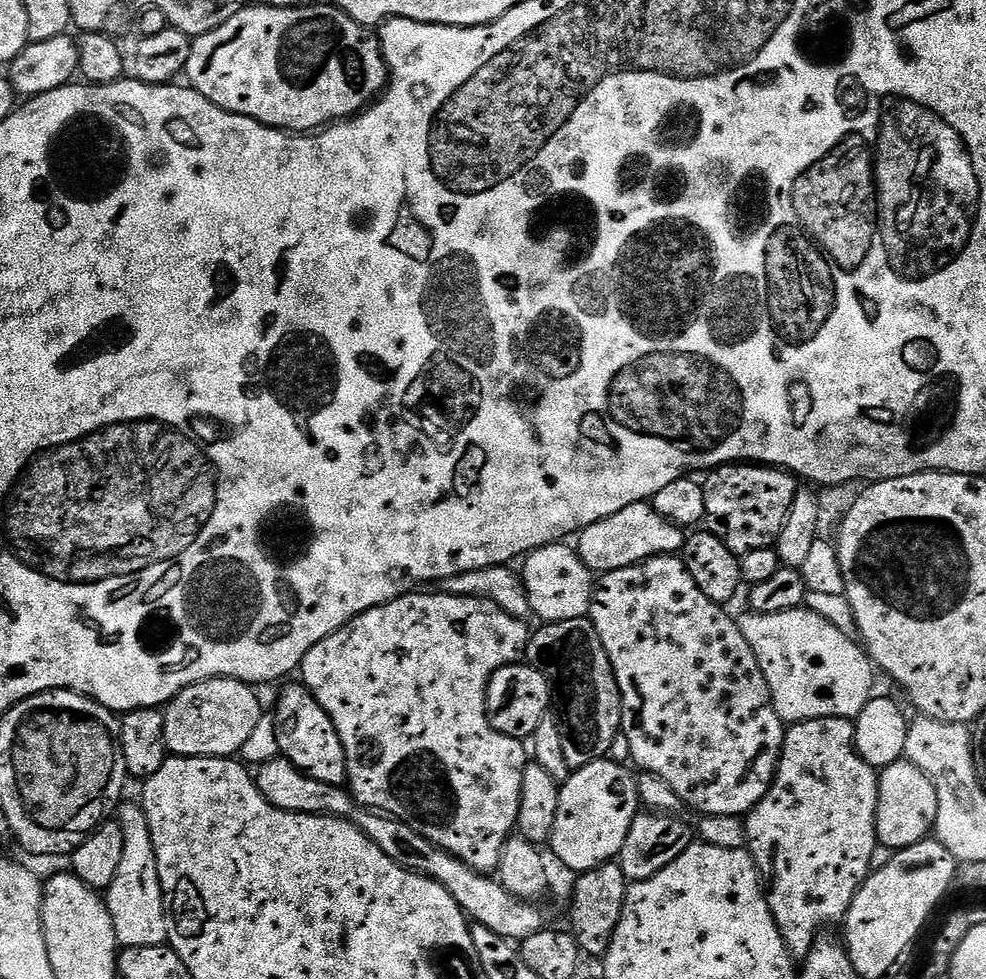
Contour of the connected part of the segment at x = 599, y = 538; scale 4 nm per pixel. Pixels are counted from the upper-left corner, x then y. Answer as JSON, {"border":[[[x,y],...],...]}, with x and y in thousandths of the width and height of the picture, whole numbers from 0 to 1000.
{"border":[[[660,514],[640,515],[602,537],[594,537],[586,544],[586,563],[590,574],[601,586],[612,586],[631,582],[635,578],[652,576],[663,568],[684,568],[693,561],[696,551],[695,540],[671,529],[661,520]]]}

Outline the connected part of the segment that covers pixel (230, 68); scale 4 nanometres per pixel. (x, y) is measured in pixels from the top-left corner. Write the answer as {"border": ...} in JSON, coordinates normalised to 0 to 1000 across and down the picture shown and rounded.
{"border":[[[314,2],[310,6],[298,10],[278,10],[274,6],[249,6],[244,12],[237,14],[237,18],[225,22],[225,27],[212,33],[205,33],[196,40],[193,63],[189,70],[189,82],[200,94],[207,97],[213,104],[217,104],[217,108],[221,108],[225,112],[249,121],[258,121],[262,126],[269,127],[272,131],[284,131],[287,135],[316,137],[346,123],[355,123],[358,118],[365,117],[388,95],[394,85],[394,68],[389,62],[389,56],[385,53],[384,40],[378,34],[376,37],[373,33],[376,32],[370,26],[359,22],[359,18],[355,18],[355,14],[341,8],[336,2],[329,2],[329,4]]]}

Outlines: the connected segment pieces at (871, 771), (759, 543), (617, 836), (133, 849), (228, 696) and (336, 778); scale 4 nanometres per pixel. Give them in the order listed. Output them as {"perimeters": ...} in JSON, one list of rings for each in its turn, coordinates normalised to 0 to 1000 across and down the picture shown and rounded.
{"perimeters":[[[[830,733],[829,735],[814,735],[811,740],[802,741],[795,749],[795,761],[791,767],[791,781],[787,783],[787,793],[783,797],[781,807],[765,823],[755,838],[757,852],[759,853],[758,869],[762,870],[767,878],[767,885],[771,888],[774,902],[778,904],[777,914],[779,928],[783,932],[785,942],[795,959],[795,965],[801,969],[804,978],[816,979],[822,974],[829,960],[833,959],[835,948],[848,944],[859,937],[862,925],[870,913],[870,909],[880,898],[883,887],[883,873],[890,863],[888,857],[888,828],[890,827],[890,803],[892,794],[889,785],[884,784],[872,773],[868,764],[868,742],[865,736],[858,733]]],[[[758,472],[721,479],[712,493],[716,505],[717,542],[732,550],[732,554],[736,554],[736,558],[749,569],[786,557],[809,499],[808,487],[802,482]]],[[[621,774],[603,776],[583,785],[578,796],[568,802],[566,836],[558,867],[580,893],[597,891],[624,879],[646,829],[650,828],[646,794],[641,794],[629,780],[632,779]]],[[[138,827],[130,835],[121,839],[126,853],[124,864],[124,880],[120,884],[120,893],[116,893],[114,907],[122,907],[122,932],[120,927],[120,944],[123,949],[130,948],[134,956],[138,956],[137,963],[141,966],[160,966],[166,964],[170,958],[170,940],[166,936],[166,914],[160,897],[160,880],[156,872],[156,860],[152,856],[152,844],[146,838],[145,828]]],[[[206,695],[186,703],[165,724],[166,762],[175,772],[229,772],[246,769],[254,750],[264,742],[261,704],[244,695]]],[[[307,698],[296,699],[280,715],[280,745],[282,746],[282,762],[284,772],[292,776],[306,791],[318,795],[323,799],[331,799],[335,803],[349,803],[353,799],[351,782],[351,766],[347,762],[347,754],[343,754],[343,746],[339,746],[339,737],[335,737],[335,729],[327,725],[327,721],[318,713],[318,709]]]]}

